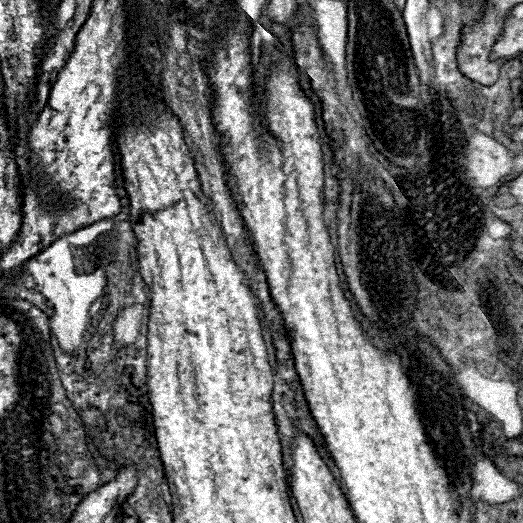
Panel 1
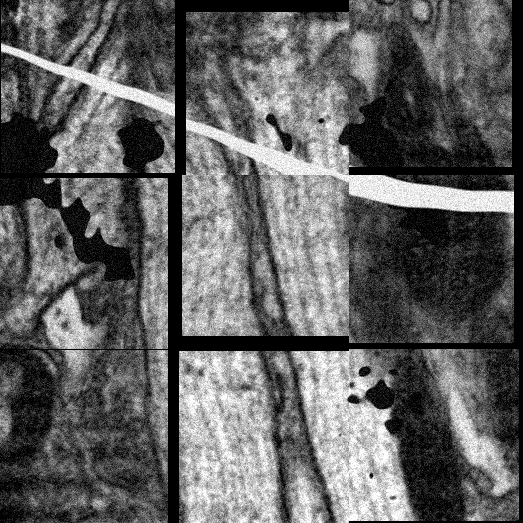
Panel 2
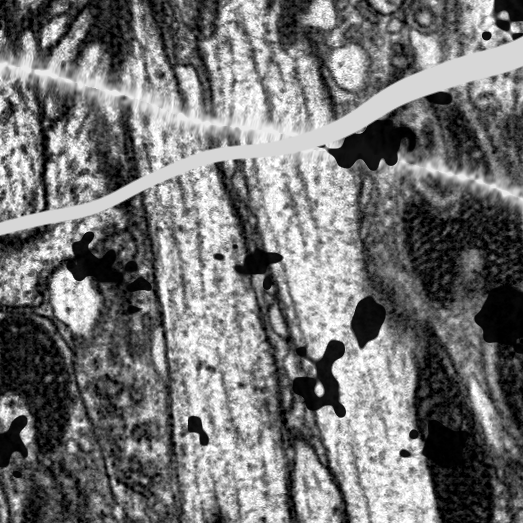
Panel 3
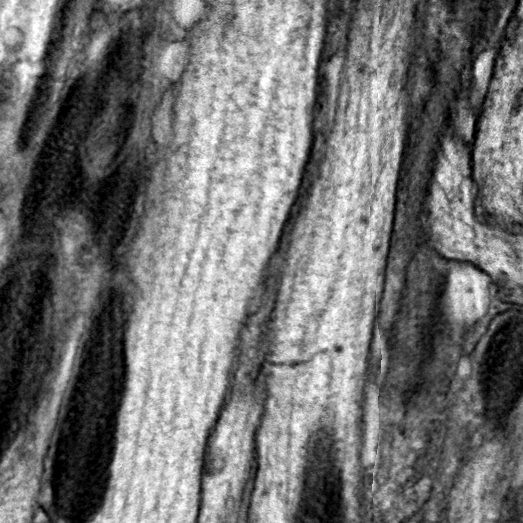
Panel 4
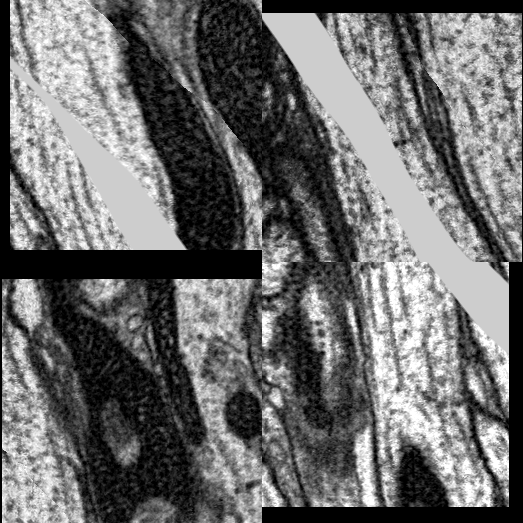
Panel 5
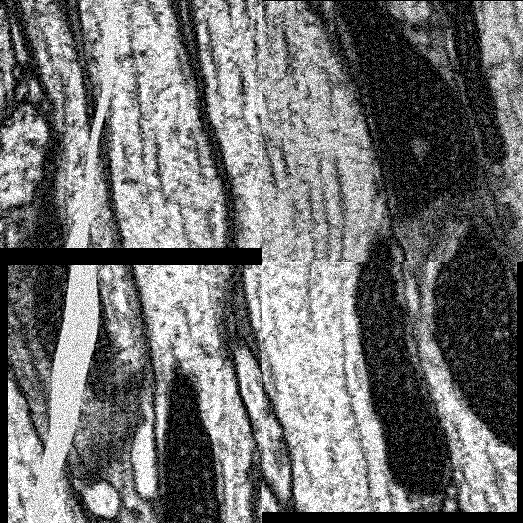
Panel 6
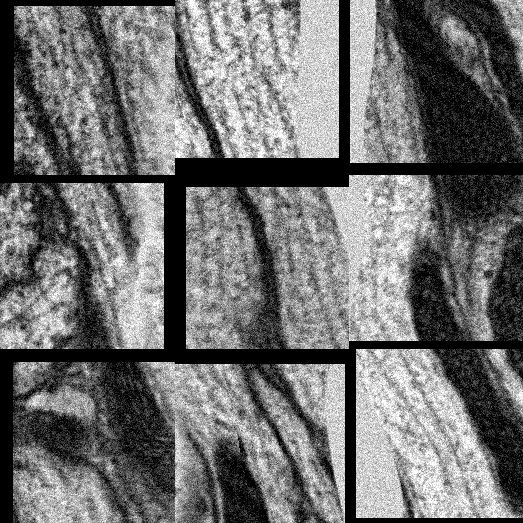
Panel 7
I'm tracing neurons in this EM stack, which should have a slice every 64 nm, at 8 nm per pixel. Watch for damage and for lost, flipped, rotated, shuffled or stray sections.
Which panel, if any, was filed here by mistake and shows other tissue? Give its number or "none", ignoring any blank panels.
none

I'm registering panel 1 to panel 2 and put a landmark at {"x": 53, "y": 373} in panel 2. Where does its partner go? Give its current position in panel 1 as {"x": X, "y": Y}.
{"x": 46, "y": 328}

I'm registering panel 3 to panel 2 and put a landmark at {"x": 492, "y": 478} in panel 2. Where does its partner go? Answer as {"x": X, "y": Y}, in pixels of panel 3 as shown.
{"x": 518, "y": 477}

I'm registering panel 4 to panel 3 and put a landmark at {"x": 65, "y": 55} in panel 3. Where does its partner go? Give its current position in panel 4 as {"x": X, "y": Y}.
{"x": 446, "y": 76}

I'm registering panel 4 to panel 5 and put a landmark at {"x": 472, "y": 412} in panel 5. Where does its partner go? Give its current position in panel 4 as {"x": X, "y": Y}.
{"x": 266, "y": 372}

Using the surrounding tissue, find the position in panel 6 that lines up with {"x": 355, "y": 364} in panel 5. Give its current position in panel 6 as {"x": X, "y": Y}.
{"x": 132, "y": 301}

